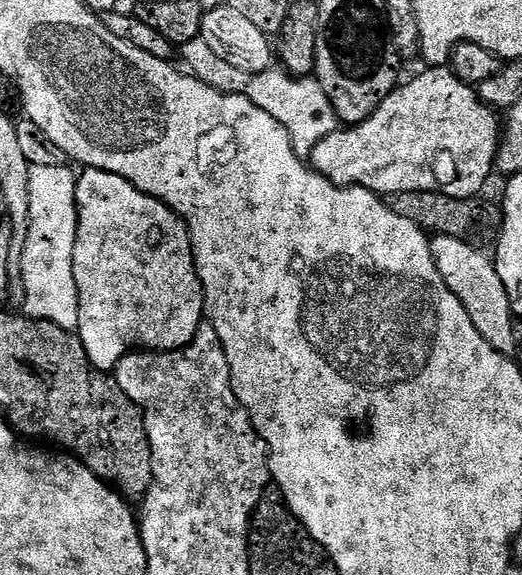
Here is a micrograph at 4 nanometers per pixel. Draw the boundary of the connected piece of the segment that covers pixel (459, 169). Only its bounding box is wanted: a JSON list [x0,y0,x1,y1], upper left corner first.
[309,66,500,199]

